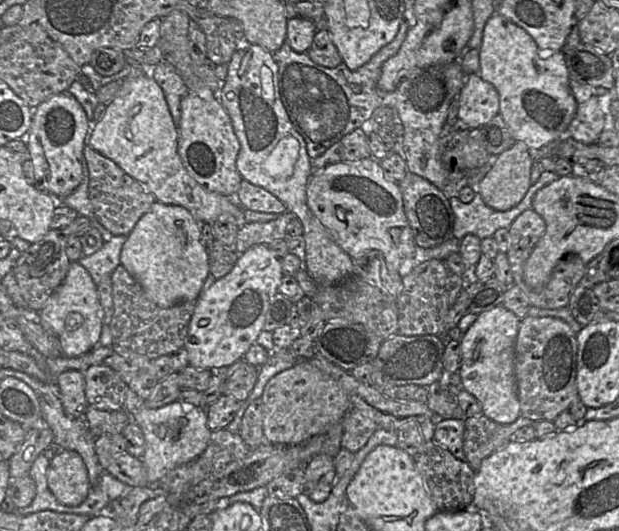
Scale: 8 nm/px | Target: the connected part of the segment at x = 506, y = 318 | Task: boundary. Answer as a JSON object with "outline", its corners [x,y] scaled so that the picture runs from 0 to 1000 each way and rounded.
{"outline":[[[813,574],[772,591],[745,644],[746,687],[742,697],[746,731],[766,746],[779,766],[779,780],[811,800],[821,800],[842,783],[832,714],[832,646],[842,601]]]}

